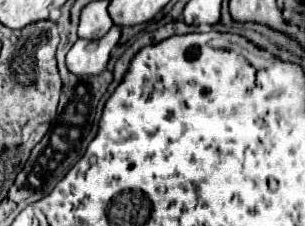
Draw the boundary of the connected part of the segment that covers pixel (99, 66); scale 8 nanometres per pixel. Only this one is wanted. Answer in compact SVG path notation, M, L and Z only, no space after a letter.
M114 25L106 37L98 41L82 41L78 39L74 47L66 55L66 65L76 75L98 75L106 69L112 47L120 41L122 27Z

